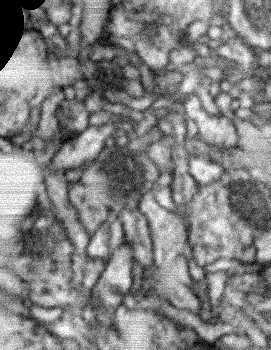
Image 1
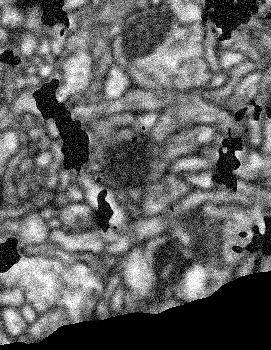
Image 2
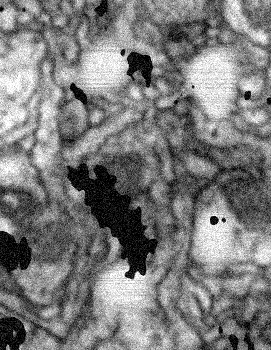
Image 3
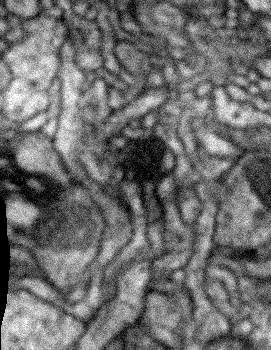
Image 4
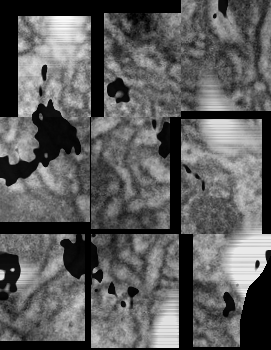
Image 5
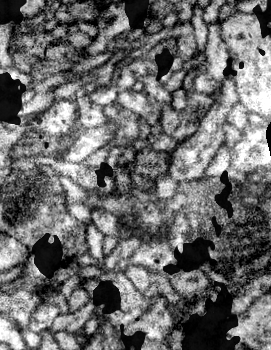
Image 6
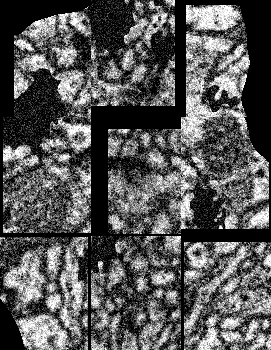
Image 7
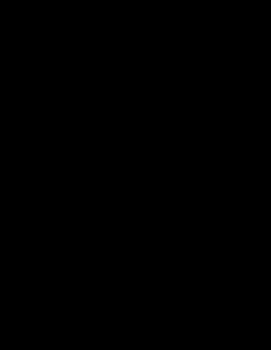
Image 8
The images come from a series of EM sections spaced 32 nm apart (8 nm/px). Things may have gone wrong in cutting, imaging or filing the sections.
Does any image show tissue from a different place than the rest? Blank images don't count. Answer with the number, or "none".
none

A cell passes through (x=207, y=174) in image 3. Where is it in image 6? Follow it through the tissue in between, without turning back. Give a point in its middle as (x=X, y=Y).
(x=90, y=140)

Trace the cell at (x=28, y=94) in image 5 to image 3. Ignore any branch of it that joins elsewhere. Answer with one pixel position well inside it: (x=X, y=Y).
(x=13, y=79)

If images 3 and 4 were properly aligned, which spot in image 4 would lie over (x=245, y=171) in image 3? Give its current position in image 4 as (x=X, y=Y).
(x=268, y=152)

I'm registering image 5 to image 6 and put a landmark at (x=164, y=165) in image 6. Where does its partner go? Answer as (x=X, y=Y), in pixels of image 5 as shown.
(x=85, y=178)

